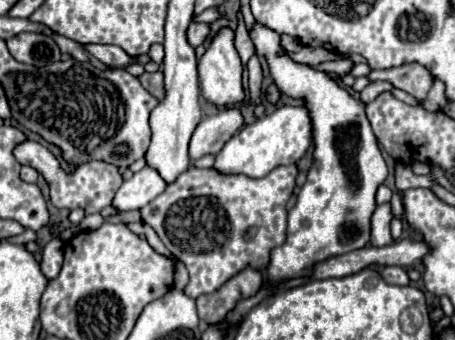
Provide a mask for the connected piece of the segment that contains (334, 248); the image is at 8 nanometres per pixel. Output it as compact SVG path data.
M254 22L250 38L256 46L256 54L264 56L270 68L270 78L282 94L304 100L308 114L312 116L312 140L314 140L314 162L308 170L306 184L298 192L296 206L288 212L288 236L286 242L272 250L270 266L264 274L264 286L256 296L240 300L236 310L228 314L226 324L234 324L254 308L268 294L276 292L284 280L306 276L312 264L330 256L340 256L370 242L370 216L376 208L376 188L386 180L388 168L378 148L378 140L370 128L364 112L364 104L354 100L326 72L314 70L308 64L294 62L288 52L280 46L280 34Z

